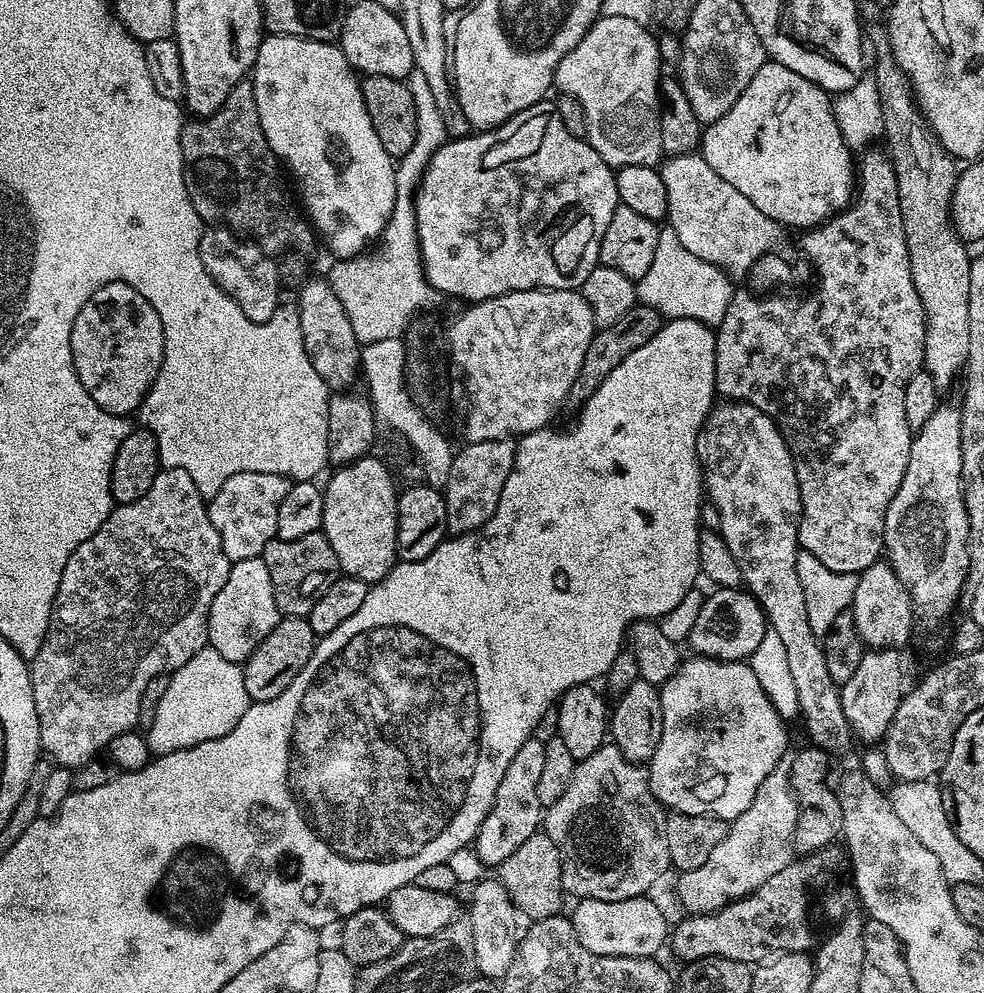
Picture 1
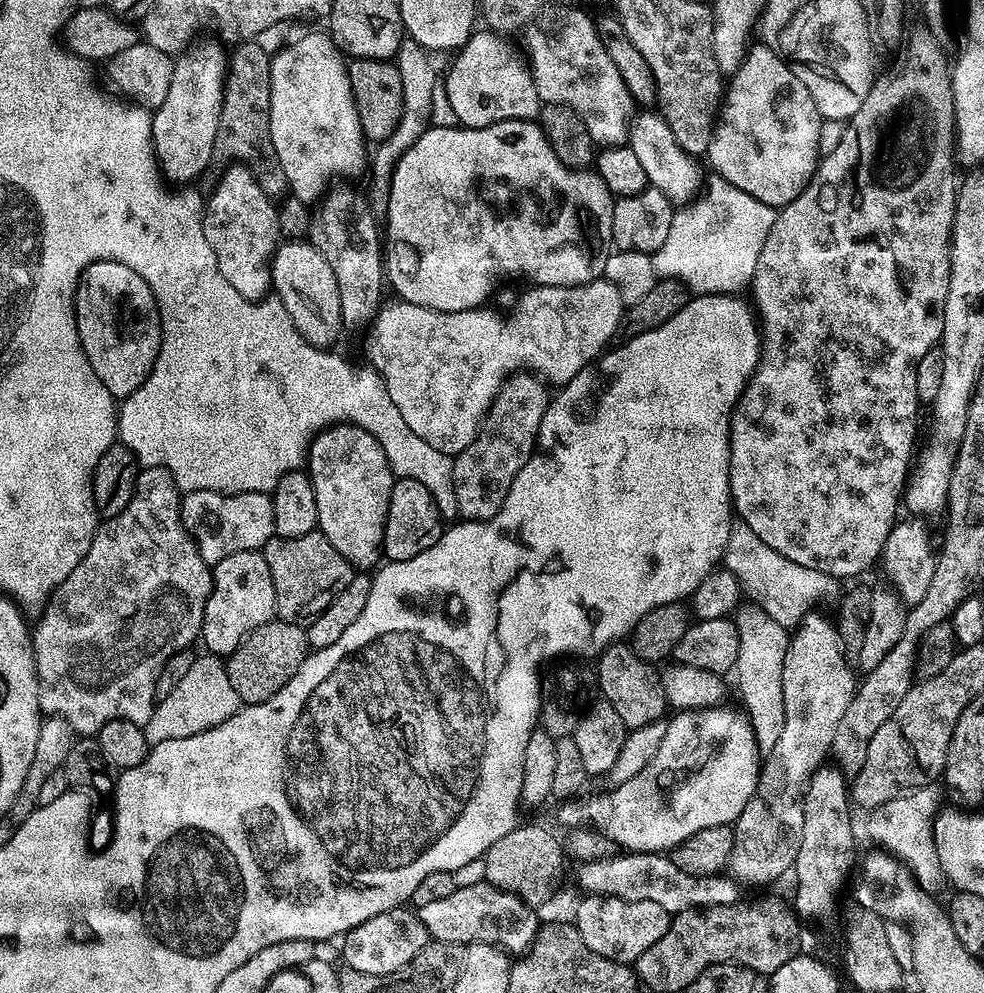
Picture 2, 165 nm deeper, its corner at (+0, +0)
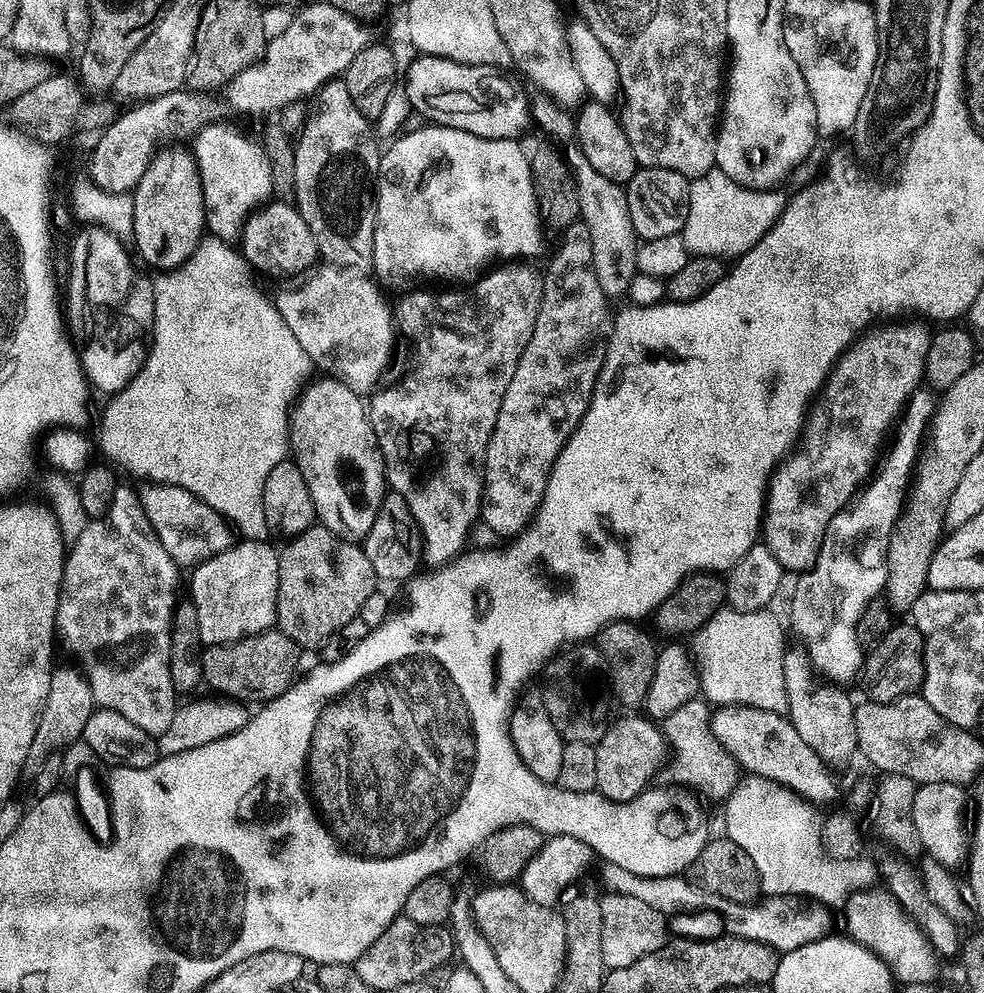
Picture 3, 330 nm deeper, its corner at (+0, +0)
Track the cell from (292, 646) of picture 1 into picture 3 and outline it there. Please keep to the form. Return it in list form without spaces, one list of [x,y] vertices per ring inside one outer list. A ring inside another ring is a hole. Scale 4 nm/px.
[[[279,630],[259,632],[253,636],[247,636],[241,640],[235,640],[232,644],[210,644],[201,651],[203,683],[213,688],[213,693],[229,700],[241,702],[267,702],[277,700],[286,689],[291,688],[297,679],[296,667],[300,664],[301,649],[286,634]]]

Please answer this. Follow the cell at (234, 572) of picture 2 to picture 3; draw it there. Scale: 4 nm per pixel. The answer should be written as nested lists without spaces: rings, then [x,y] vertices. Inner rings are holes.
[[[241,539],[222,554],[191,569],[190,599],[194,610],[198,610],[201,645],[232,644],[235,640],[269,631],[275,625],[280,557],[277,549],[270,545],[263,540]]]

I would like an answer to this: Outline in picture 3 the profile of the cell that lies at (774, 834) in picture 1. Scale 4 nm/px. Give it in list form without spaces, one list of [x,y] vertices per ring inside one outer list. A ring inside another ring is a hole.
[[[918,390],[912,396],[898,422],[892,450],[889,454],[887,451],[879,470],[850,507],[832,519],[814,566],[795,577],[792,624],[800,635],[799,643],[813,669],[825,681],[837,686],[847,685],[847,680],[855,676],[857,679],[862,672],[866,652],[858,642],[856,623],[865,606],[884,591],[890,538],[896,530],[896,519],[900,517],[902,501],[909,491],[910,477],[934,411],[931,395],[931,391]]]

